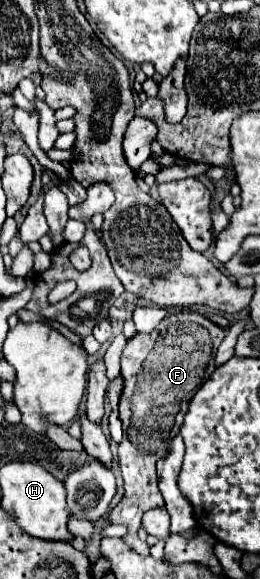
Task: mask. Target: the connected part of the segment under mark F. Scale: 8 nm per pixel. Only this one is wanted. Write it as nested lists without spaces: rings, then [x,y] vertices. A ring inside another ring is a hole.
[[[195,313],[195,317],[191,317],[191,329],[187,329],[187,337],[159,337],[159,335],[161,335],[161,325],[151,333],[135,335],[133,339],[127,341],[123,349],[121,375],[125,385],[119,399],[119,413],[121,413],[121,421],[127,437],[123,437],[123,445],[119,445],[119,465],[125,479],[125,495],[121,503],[109,513],[111,523],[129,527],[129,533],[123,537],[123,541],[127,541],[127,545],[131,545],[137,553],[143,553],[143,555],[147,555],[149,549],[137,547],[137,529],[141,525],[141,517],[145,511],[165,505],[161,491],[157,487],[155,463],[159,461],[159,457],[163,457],[171,437],[179,433],[179,427],[185,419],[191,397],[207,381],[209,367],[215,359],[215,351],[219,343],[225,337],[225,331],[215,323],[211,323],[209,319]],[[157,337],[159,337],[159,345],[155,345]],[[149,353],[151,357],[159,357],[159,361],[145,361]],[[135,381],[137,381],[137,389],[135,389]]]

